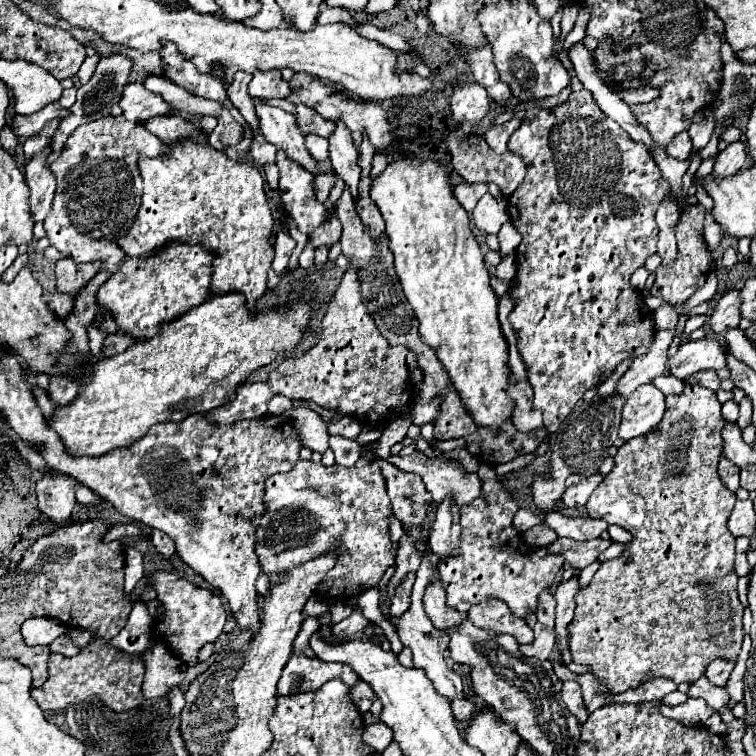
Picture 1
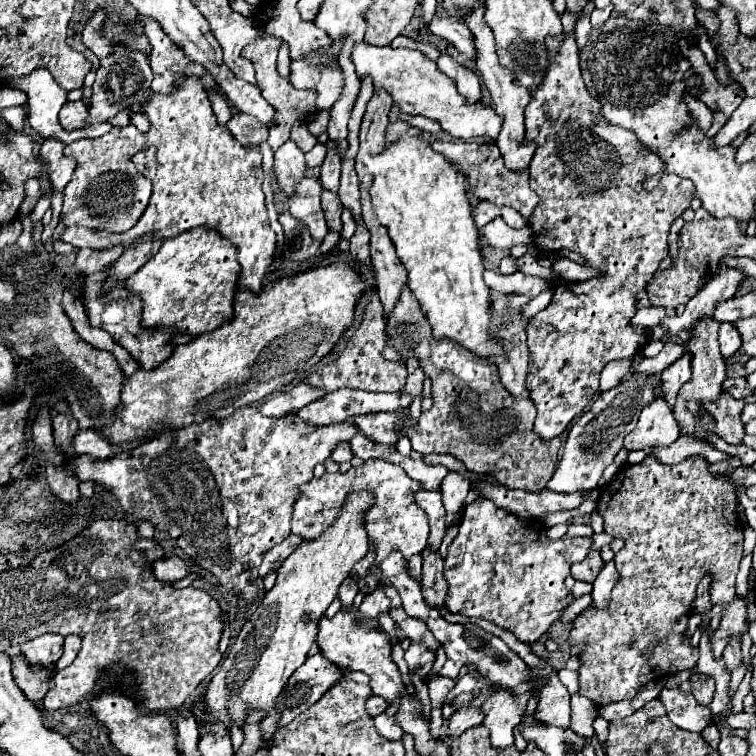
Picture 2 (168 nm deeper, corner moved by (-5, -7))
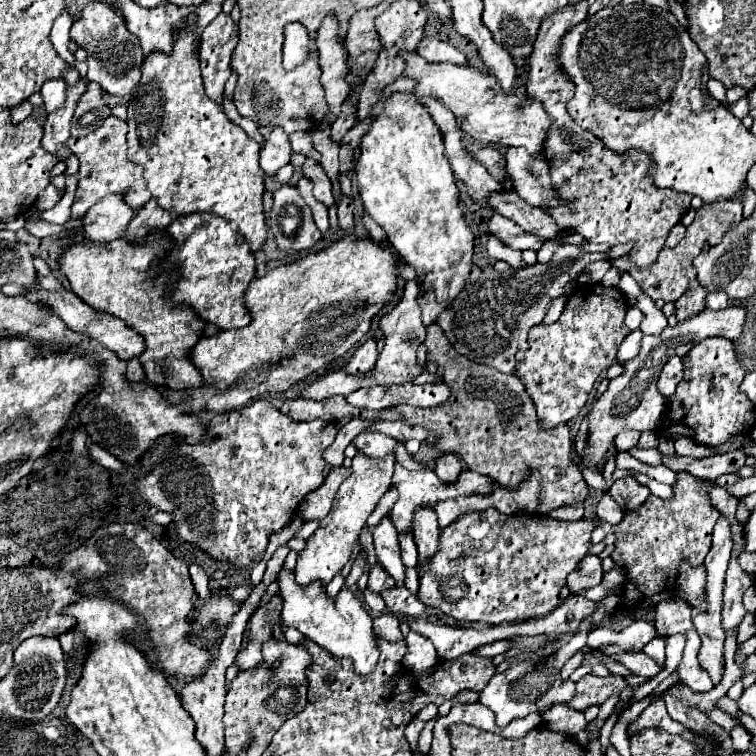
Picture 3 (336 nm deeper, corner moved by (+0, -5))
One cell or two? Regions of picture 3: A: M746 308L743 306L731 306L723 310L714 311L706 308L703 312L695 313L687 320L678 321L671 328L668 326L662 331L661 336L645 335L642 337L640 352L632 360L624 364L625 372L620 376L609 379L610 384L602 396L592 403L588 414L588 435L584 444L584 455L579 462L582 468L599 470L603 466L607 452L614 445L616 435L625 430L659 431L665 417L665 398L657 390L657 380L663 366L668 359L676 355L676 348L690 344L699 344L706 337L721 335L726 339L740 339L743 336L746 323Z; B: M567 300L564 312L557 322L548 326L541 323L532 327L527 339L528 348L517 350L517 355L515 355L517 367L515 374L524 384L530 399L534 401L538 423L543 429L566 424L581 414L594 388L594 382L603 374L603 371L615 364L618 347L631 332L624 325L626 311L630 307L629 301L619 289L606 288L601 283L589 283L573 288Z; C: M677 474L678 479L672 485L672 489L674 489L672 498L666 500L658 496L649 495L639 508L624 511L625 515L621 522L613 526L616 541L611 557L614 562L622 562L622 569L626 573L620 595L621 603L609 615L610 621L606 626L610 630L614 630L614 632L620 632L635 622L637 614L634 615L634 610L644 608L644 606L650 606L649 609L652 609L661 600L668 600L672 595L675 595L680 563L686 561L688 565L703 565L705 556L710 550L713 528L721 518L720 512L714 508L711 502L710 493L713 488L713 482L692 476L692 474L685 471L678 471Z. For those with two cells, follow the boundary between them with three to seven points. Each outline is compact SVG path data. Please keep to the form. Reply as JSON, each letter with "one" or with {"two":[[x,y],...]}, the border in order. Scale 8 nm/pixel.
{"A":"one","B":"one","C":"one"}

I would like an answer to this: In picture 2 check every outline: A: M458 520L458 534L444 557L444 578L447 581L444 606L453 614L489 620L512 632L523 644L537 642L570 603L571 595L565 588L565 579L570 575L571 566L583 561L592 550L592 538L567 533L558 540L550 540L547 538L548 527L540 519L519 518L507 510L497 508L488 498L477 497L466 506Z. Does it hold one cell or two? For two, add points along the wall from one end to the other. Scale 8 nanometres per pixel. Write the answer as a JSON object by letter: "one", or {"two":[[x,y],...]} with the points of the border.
{"A":"one"}

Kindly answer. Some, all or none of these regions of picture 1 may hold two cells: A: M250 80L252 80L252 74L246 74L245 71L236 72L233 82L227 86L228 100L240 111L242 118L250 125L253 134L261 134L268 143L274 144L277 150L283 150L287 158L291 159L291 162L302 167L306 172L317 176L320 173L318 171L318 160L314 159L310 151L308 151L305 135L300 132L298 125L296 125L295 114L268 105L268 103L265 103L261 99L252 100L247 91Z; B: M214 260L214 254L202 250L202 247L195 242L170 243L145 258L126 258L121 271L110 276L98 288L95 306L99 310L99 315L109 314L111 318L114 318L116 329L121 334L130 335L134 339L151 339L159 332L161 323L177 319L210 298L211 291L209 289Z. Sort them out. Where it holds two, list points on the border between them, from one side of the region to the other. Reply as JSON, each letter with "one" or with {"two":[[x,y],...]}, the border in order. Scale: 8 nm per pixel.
{"A":{"two":[[255,100],[254,110],[261,133]]},"B":"one"}

